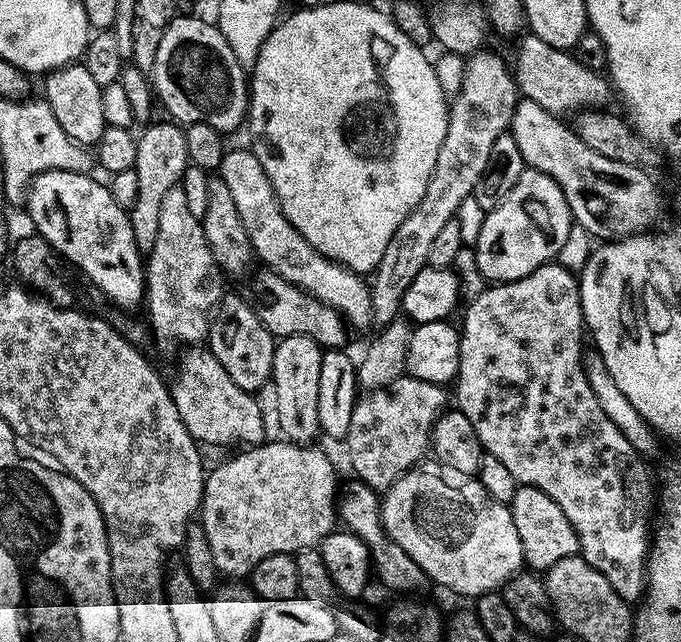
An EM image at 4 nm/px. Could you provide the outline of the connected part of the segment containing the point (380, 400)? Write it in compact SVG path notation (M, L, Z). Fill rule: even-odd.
M405 374L390 382L388 388L379 388L373 392L365 391L357 399L354 414L350 414L350 430L346 437L346 445L348 444L348 460L356 471L353 473L363 480L366 486L373 488L377 494L383 494L399 476L417 467L425 459L423 456L429 455L432 427L450 404L449 393L447 396L444 392L447 392L445 385L422 382Z

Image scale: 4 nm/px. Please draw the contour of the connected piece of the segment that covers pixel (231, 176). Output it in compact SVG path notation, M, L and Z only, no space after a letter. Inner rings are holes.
M247 147L236 148L233 152L232 149L225 151L218 169L218 175L222 178L222 182L226 182L226 187L230 189L230 194L233 196L238 209L238 218L242 218L242 226L246 226L246 234L252 243L253 253L258 257L259 263L260 260L264 263L261 265L265 269L277 272L294 286L298 286L304 292L308 292L314 298L321 300L326 306L333 308L344 317L353 329L364 328L367 324L373 323L372 293L365 277L352 272L343 264L335 264L332 260L326 259L322 253L314 250L314 246L310 246L310 242L306 242L306 238L302 238L302 234L298 234L298 230L294 230L294 226L290 226L290 222L282 214L274 190L270 186L270 178L266 178L266 170L262 170L262 162L258 162L255 154Z

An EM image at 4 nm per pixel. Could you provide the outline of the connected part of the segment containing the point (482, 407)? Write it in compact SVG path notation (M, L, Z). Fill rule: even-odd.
M555 262L543 264L538 266L538 270L526 274L526 278L493 283L486 288L484 293L474 298L467 307L468 309L464 312L464 324L459 325L460 361L458 362L458 374L454 381L454 389L456 388L456 396L454 392L455 407L462 414L466 414L466 418L470 418L470 423L474 425L474 434L478 434L485 453L498 458L498 462L503 462L509 468L510 474L514 474L517 485L529 484L534 486L538 490L542 490L542 494L550 494L550 498L554 498L554 502L558 502L558 506L562 506L562 514L566 514L570 526L574 526L574 534L578 534L578 542L580 543L578 555L591 568L598 570L598 574L602 574L602 578L606 578L606 582L610 582L610 586L614 586L614 590L621 598L629 602L639 601L643 597L646 587L650 525L654 520L652 472L648 469L649 461L639 455L634 450L634 446L630 446L630 442L626 442L626 434L622 434L622 430L618 430L618 426L614 426L614 422L610 422L610 418L606 418L598 398L594 398L594 390L590 390L590 382L586 382L586 374L584 373L586 325L580 301L580 282L577 273L566 270L561 264Z

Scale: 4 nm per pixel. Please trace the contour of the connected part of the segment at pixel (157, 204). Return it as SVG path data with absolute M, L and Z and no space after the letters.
M175 122L156 123L149 123L141 131L145 132L136 136L138 158L135 170L138 176L138 194L128 212L128 217L134 230L134 242L142 254L154 250L154 238L158 238L158 213L162 210L162 198L166 190L177 187L183 181L184 172L189 166L184 128Z

